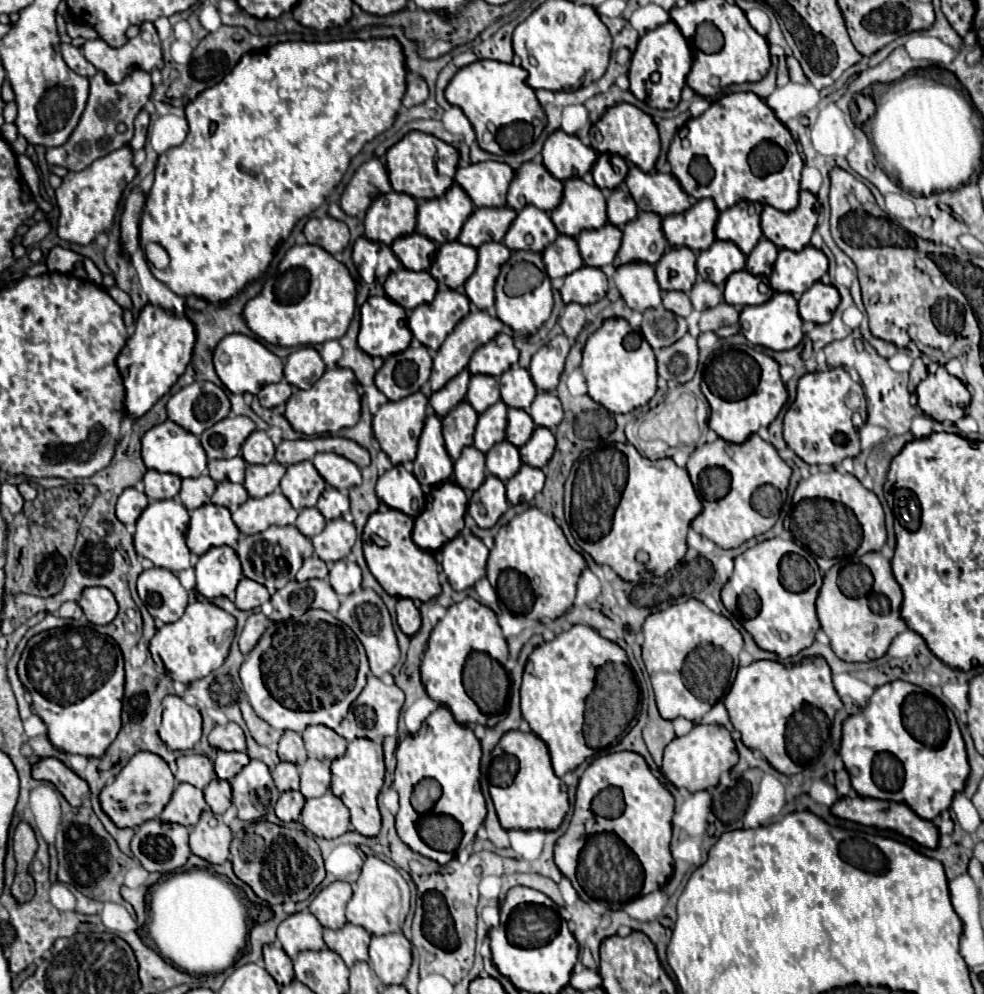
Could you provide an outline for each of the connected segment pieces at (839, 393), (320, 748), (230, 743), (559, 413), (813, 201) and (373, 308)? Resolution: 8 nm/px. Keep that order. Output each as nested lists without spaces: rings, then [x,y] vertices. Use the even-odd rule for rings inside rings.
[[[837,366],[837,368],[827,368],[827,370],[821,370],[821,372],[809,372],[805,376],[799,378],[797,382],[797,398],[795,402],[789,406],[789,410],[785,412],[785,418],[783,418],[783,438],[787,442],[787,446],[801,458],[805,460],[807,464],[837,464],[841,462],[843,458],[853,458],[859,454],[859,434],[857,434],[857,428],[853,426],[851,422],[851,416],[853,416],[853,408],[849,408],[847,404],[847,394],[853,392],[857,382],[851,380],[851,376],[847,374],[845,368]],[[841,434],[845,438],[843,444],[837,444],[835,442],[835,436]]]
[[[309,726],[303,732],[305,748],[311,758],[319,760],[335,760],[345,754],[347,740],[341,738],[335,730],[327,726]]]
[[[227,722],[223,726],[215,726],[209,734],[209,744],[213,748],[219,748],[219,750],[237,750],[237,752],[245,752],[247,746],[245,746],[245,734],[241,730],[239,724],[235,722]]]
[[[539,392],[529,408],[529,416],[537,426],[555,430],[557,424],[563,420],[563,408],[559,398],[553,396],[551,392]]]
[[[801,192],[799,206],[791,212],[781,212],[773,206],[765,206],[761,212],[763,234],[779,248],[801,250],[809,244],[817,224],[817,198],[811,192]]]
[[[371,296],[361,306],[359,348],[369,356],[389,358],[411,342],[405,310],[387,296]]]

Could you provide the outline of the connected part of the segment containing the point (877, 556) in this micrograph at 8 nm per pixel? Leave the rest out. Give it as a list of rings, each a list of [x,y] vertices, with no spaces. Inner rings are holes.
[[[867,552],[861,556],[861,562],[865,562],[865,566],[871,570],[875,578],[873,588],[867,596],[863,598],[845,596],[837,588],[835,580],[827,580],[827,574],[825,574],[823,586],[815,602],[821,628],[829,636],[831,648],[845,662],[869,662],[869,660],[881,658],[887,652],[893,638],[907,628],[905,620],[899,614],[903,594],[891,572],[891,562],[883,558],[881,552]]]

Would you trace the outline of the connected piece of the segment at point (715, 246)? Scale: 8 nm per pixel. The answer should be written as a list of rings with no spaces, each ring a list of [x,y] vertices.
[[[715,240],[697,256],[697,272],[713,284],[723,284],[729,274],[745,268],[745,254],[729,240]]]

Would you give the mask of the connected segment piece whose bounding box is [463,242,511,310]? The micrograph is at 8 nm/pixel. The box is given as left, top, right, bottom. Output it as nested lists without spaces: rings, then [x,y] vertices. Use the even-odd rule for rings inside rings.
[[[485,242],[477,248],[477,268],[465,282],[465,294],[479,310],[491,310],[495,304],[495,278],[501,270],[501,264],[509,260],[511,250],[503,242]]]

